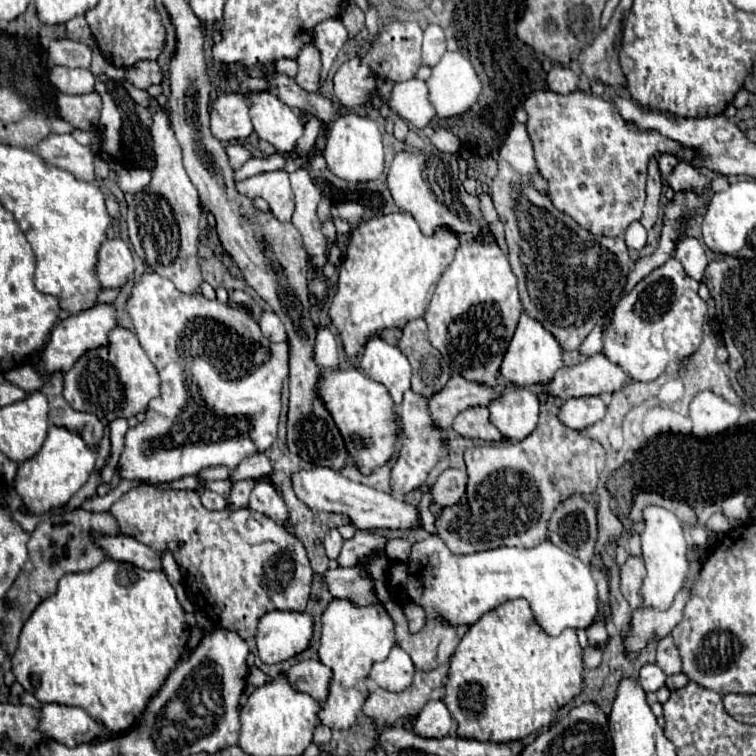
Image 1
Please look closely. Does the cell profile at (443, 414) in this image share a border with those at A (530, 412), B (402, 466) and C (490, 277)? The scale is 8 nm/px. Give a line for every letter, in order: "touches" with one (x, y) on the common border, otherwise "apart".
A: touches (495, 396)
B: touches (431, 416)
C: touches (474, 382)

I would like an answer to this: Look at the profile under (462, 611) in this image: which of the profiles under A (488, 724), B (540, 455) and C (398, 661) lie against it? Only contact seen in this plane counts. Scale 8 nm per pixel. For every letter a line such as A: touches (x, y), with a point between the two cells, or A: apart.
A: touches (531, 611)
B: touches (485, 550)
C: apart

